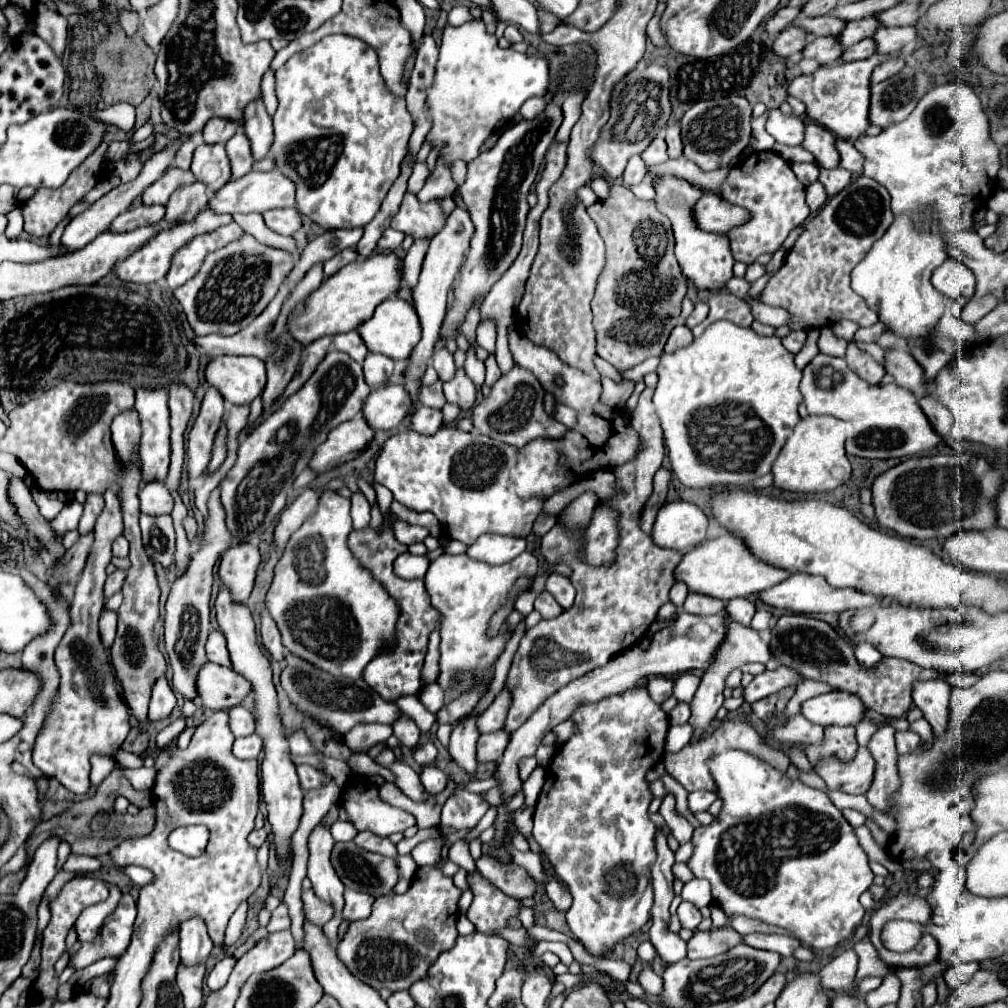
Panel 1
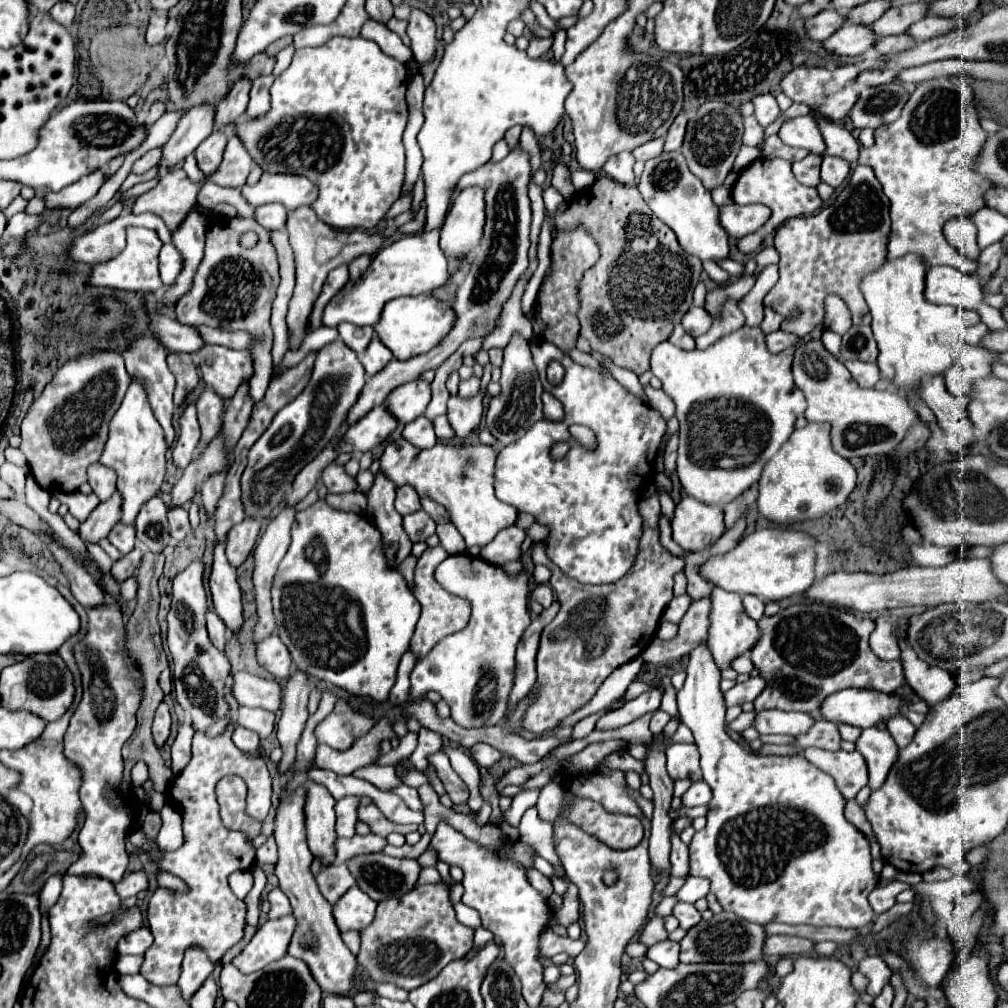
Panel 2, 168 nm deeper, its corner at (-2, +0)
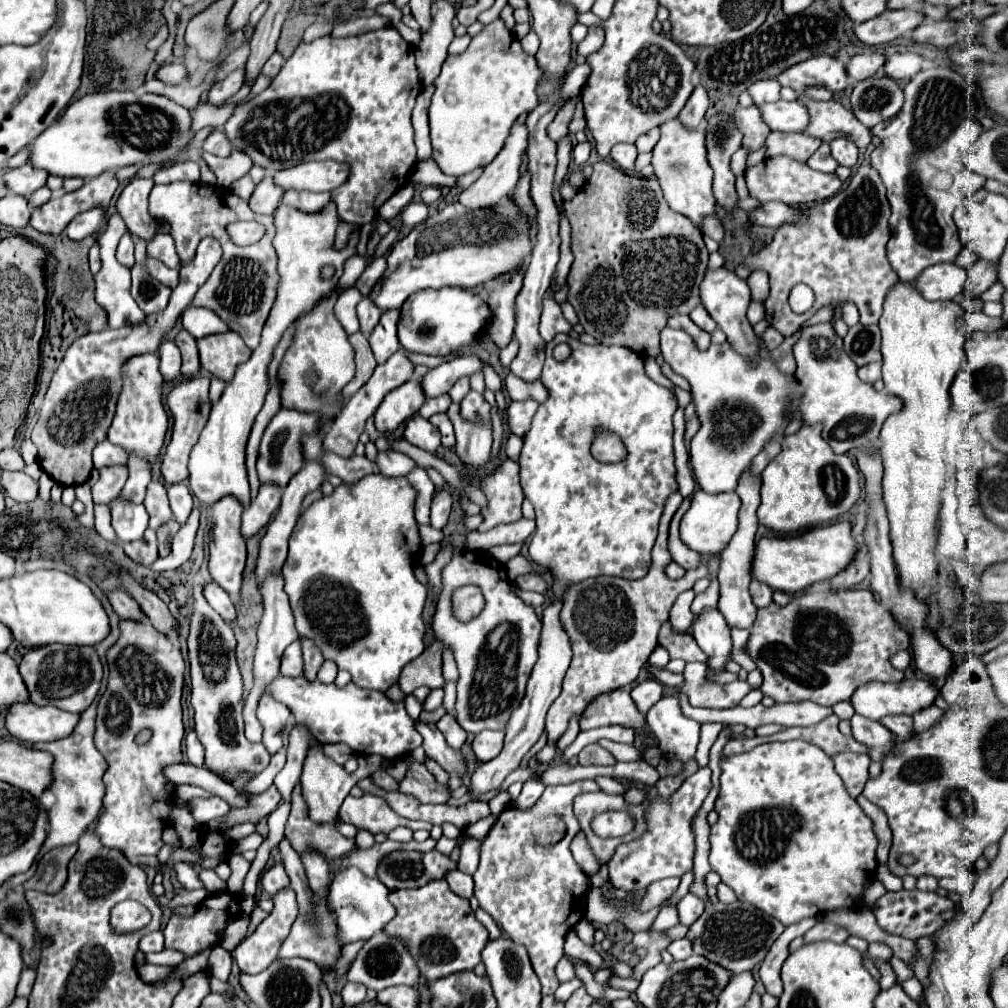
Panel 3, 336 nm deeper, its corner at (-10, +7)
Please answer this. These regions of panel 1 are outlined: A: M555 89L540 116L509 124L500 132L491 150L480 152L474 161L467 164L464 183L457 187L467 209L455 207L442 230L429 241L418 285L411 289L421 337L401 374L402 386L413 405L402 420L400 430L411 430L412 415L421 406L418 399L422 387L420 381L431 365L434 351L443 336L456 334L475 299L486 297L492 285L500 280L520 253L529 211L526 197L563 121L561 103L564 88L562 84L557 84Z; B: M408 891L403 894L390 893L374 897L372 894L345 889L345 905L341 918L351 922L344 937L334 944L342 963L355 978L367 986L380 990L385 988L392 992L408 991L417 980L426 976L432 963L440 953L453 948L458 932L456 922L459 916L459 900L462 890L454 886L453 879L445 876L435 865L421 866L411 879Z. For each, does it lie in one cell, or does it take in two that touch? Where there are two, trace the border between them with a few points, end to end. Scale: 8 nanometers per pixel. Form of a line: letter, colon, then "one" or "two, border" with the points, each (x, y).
A: two, border (467, 208), (474, 229), (457, 280), (450, 291), (449, 306), (441, 323), (442, 336)
B: two, border (376, 897), (373, 901), (371, 912), (366, 917), (354, 920), (351, 923)

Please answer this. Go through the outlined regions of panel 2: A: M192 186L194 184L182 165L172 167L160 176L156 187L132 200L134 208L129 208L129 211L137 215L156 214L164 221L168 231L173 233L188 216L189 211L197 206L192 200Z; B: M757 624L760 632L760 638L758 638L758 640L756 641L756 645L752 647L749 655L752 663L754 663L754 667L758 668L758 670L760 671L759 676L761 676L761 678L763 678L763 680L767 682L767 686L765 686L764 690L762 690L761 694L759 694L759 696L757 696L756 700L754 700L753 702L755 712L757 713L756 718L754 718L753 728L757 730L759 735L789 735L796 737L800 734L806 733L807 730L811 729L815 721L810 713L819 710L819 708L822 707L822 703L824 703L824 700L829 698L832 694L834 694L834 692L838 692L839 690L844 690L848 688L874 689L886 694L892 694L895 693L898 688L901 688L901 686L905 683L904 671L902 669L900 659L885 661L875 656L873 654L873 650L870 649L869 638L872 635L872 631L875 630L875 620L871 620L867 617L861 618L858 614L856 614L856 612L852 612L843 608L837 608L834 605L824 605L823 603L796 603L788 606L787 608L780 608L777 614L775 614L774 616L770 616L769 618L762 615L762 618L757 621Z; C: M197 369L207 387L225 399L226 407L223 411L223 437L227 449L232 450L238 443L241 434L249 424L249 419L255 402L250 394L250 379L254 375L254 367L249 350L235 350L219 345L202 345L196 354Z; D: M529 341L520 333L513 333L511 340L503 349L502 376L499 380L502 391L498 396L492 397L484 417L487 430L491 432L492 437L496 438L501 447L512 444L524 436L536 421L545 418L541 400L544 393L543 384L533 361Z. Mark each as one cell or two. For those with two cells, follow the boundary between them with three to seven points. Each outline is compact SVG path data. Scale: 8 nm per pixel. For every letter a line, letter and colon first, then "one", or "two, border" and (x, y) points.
A: one
B: two, border (756, 712), (766, 708), (777, 708), (809, 713)
C: two, border (249, 380), (246, 379), (232, 397), (226, 400)
D: one

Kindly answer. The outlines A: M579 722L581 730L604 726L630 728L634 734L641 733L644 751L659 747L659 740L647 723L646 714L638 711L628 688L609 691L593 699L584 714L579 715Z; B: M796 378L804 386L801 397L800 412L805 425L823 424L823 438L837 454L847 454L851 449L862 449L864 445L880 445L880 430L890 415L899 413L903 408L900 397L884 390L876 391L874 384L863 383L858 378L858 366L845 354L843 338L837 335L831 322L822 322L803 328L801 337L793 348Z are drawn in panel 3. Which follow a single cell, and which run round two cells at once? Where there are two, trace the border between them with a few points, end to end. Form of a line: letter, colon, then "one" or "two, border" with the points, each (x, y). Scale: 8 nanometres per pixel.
A: one
B: one

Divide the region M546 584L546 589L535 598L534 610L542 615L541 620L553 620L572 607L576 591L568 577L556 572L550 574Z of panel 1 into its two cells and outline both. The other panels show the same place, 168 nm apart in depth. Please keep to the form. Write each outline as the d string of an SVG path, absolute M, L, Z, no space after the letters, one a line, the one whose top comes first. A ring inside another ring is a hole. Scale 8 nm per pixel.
M553 572L547 579L547 592L554 596L564 610L569 610L575 600L576 591L568 577Z
M547 589L535 598L534 610L542 615L541 620L553 620L564 611L562 606L556 602L554 596L547 592Z

